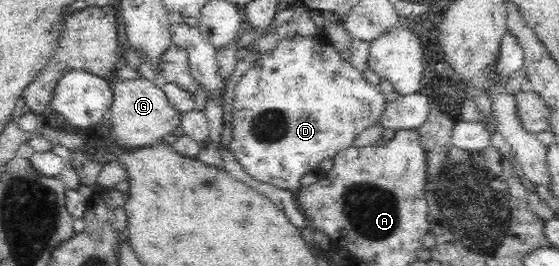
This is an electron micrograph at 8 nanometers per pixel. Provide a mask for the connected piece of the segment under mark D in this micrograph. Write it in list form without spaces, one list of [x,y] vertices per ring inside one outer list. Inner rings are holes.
[[[296,35],[291,39],[281,39],[277,46],[261,54],[249,70],[239,79],[234,87],[233,110],[232,110],[232,141],[228,149],[235,156],[235,160],[243,166],[245,173],[249,174],[255,181],[273,185],[279,189],[289,191],[299,190],[301,177],[309,172],[315,172],[319,164],[327,158],[333,158],[338,152],[346,148],[353,147],[353,140],[367,130],[369,126],[375,126],[377,120],[381,118],[383,110],[387,108],[390,96],[386,96],[379,91],[378,86],[372,85],[364,77],[361,71],[358,71],[349,60],[341,59],[341,56],[335,52],[333,46],[319,46],[315,42],[315,37]]]

